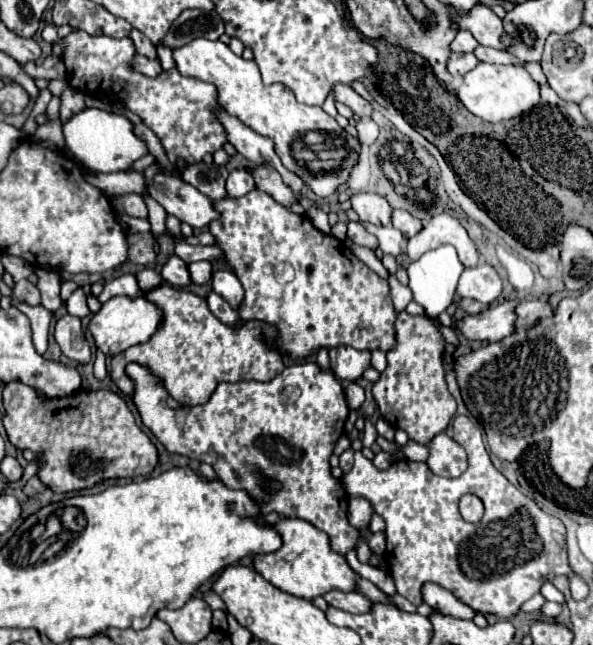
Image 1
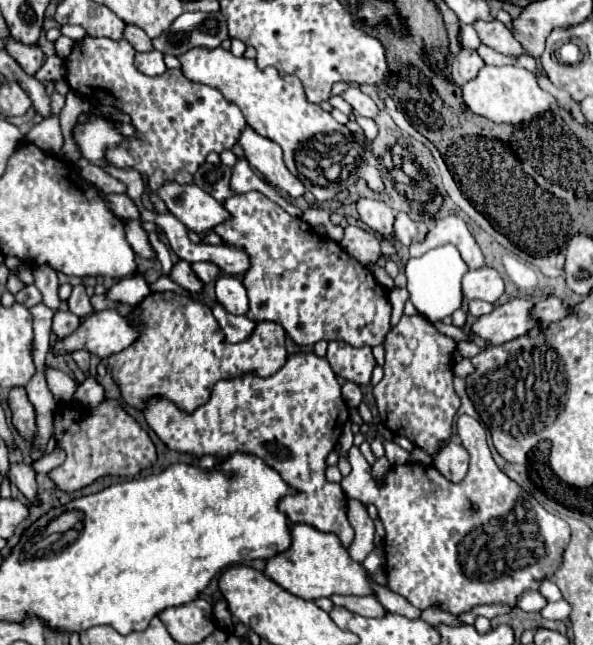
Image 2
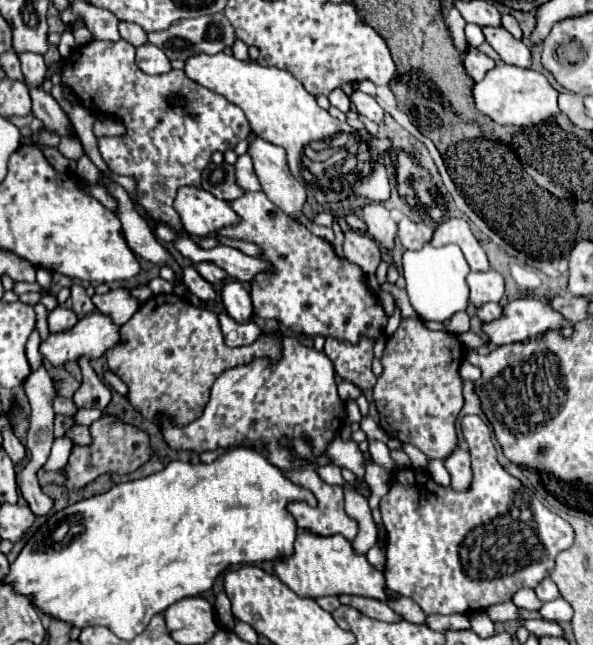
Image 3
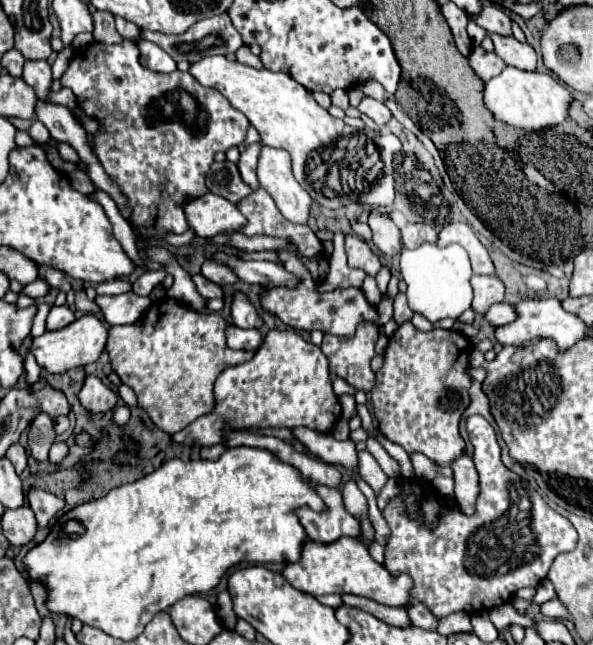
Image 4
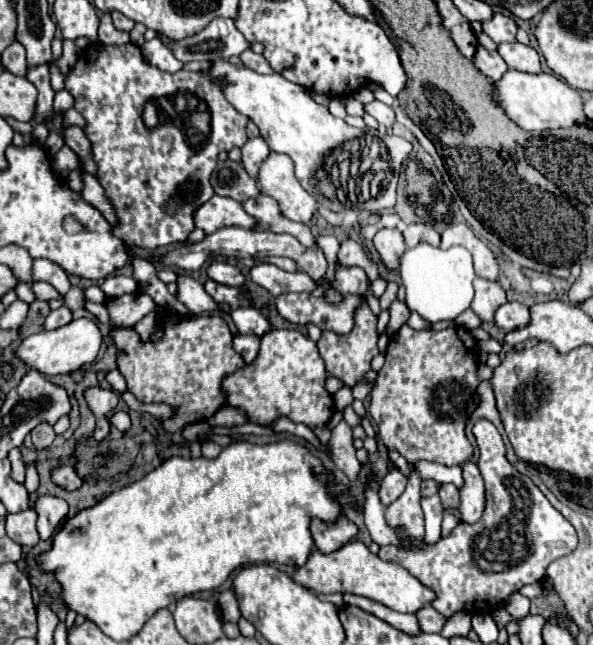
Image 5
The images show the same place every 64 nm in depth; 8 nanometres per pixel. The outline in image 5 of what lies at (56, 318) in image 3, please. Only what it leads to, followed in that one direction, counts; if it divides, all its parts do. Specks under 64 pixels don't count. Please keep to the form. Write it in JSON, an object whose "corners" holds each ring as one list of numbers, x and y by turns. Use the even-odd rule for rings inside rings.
{"corners":[[62,306,62,308,58,308,58,310,52,310,52,312,46,316,44,328,46,328,46,330,56,330,56,328,68,324,68,322,72,322,72,312,70,312,66,306]]}

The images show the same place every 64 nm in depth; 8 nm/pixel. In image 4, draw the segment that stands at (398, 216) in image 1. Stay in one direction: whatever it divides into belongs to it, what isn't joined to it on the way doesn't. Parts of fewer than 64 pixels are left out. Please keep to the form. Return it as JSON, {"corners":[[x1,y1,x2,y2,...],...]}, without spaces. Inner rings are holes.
{"corners":[[406,224,402,228,404,248,418,248,422,242,436,242,438,232,430,224]]}

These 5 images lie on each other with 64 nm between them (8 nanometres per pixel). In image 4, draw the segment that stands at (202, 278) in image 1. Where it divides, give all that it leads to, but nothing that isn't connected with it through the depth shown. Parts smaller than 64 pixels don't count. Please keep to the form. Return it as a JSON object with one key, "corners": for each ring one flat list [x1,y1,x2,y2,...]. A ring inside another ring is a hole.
{"corners":[[206,260,206,262,202,264,202,276,206,276,210,282,220,284,220,286,238,282,238,276,236,276,228,266,222,266,222,264,214,262,214,260]]}

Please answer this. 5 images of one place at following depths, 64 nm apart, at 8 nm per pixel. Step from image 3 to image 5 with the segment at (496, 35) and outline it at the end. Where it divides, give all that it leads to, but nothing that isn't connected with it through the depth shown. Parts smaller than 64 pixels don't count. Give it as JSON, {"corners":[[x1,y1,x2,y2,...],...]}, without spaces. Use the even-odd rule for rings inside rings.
{"corners":[[520,42,498,44,498,52,510,68,516,68,520,72,530,72,530,74,540,72,540,58,532,46,524,46]]}

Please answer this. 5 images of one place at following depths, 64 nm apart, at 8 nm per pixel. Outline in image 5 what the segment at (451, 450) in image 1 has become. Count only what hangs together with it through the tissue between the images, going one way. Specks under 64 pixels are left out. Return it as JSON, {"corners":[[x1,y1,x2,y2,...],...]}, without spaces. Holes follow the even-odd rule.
{"corners":[[474,462,460,464,464,484,460,486,460,514,464,522,476,522,484,510,484,480]]}

